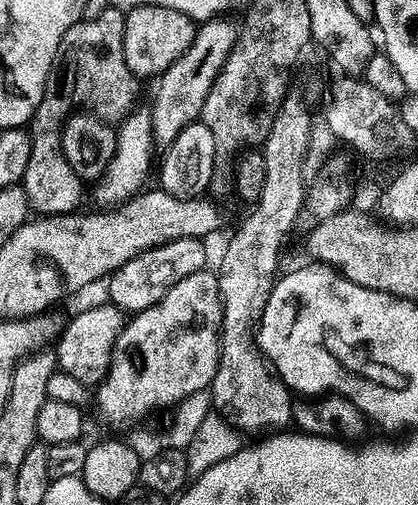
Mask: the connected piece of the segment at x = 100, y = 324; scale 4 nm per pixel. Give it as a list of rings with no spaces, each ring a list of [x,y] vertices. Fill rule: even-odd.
[[[111,302],[103,303],[82,309],[69,324],[65,323],[54,344],[58,368],[87,386],[99,385],[108,375],[116,339],[126,323],[125,313],[121,309]]]

